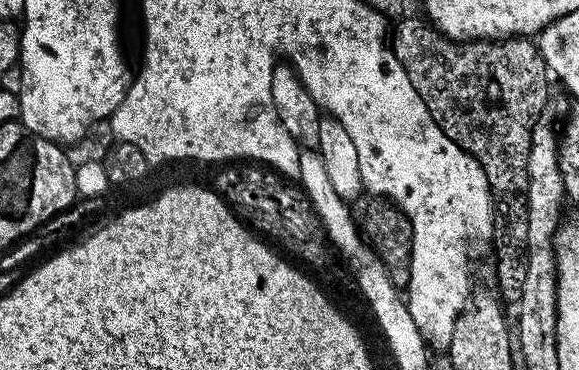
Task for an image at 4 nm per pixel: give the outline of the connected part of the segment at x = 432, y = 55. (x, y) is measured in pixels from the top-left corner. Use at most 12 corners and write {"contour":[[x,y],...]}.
{"contour":[[530,38],[389,39],[437,125],[481,165],[495,279],[527,272],[527,162],[549,72]]}

